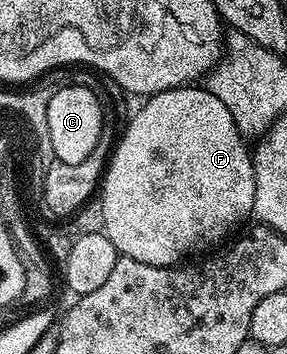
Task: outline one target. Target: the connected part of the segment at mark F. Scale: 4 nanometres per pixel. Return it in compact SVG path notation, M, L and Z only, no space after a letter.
M203 86L175 87L157 95L149 95L141 103L144 104L141 105L140 112L129 121L124 136L119 136L102 176L102 194L99 196L99 201L102 203L103 212L105 213L103 234L108 236L108 240L116 246L120 255L130 257L134 261L142 261L146 265L175 267L181 261L192 257L187 257L187 255L192 255L195 251L205 250L204 252L207 252L212 249L207 249L207 247L212 247L219 239L226 238L247 215L249 217L253 214L255 169L252 164L250 147L244 144L247 143L245 136L241 135L240 130L234 125L234 117L230 117L230 109L226 109L226 105L222 105L222 101L218 101L218 97L214 97L214 93L205 91Z

